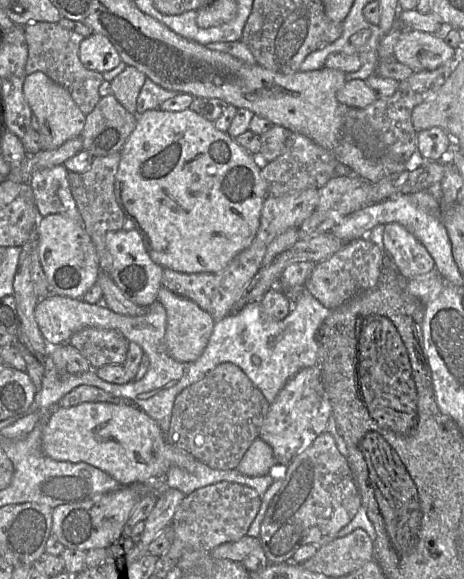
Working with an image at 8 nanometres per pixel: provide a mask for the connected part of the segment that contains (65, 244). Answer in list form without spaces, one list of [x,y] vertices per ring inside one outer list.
[[[49,214],[39,220],[37,233],[39,260],[52,293],[81,299],[100,274],[97,250],[84,226],[63,215]]]

